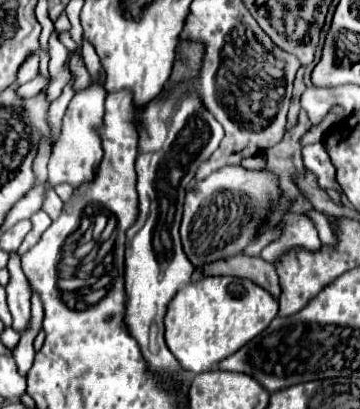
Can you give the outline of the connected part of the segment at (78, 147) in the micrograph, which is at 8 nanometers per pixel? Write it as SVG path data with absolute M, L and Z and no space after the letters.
M85 44L81 56L83 56L85 68L89 70L91 84L85 90L75 92L75 96L71 98L71 102L67 106L67 112L63 116L63 132L61 132L61 138L57 140L57 144L53 146L53 154L51 154L51 160L49 160L49 184L51 186L61 184L61 182L69 182L73 188L77 188L83 182L93 180L93 174L97 172L97 166L103 158L101 140L95 134L95 128L101 126L101 122L103 122L101 120L103 118L103 102L105 102L105 96L107 96L107 90L101 84L101 70L103 68L101 68L99 56L95 54L93 46Z

